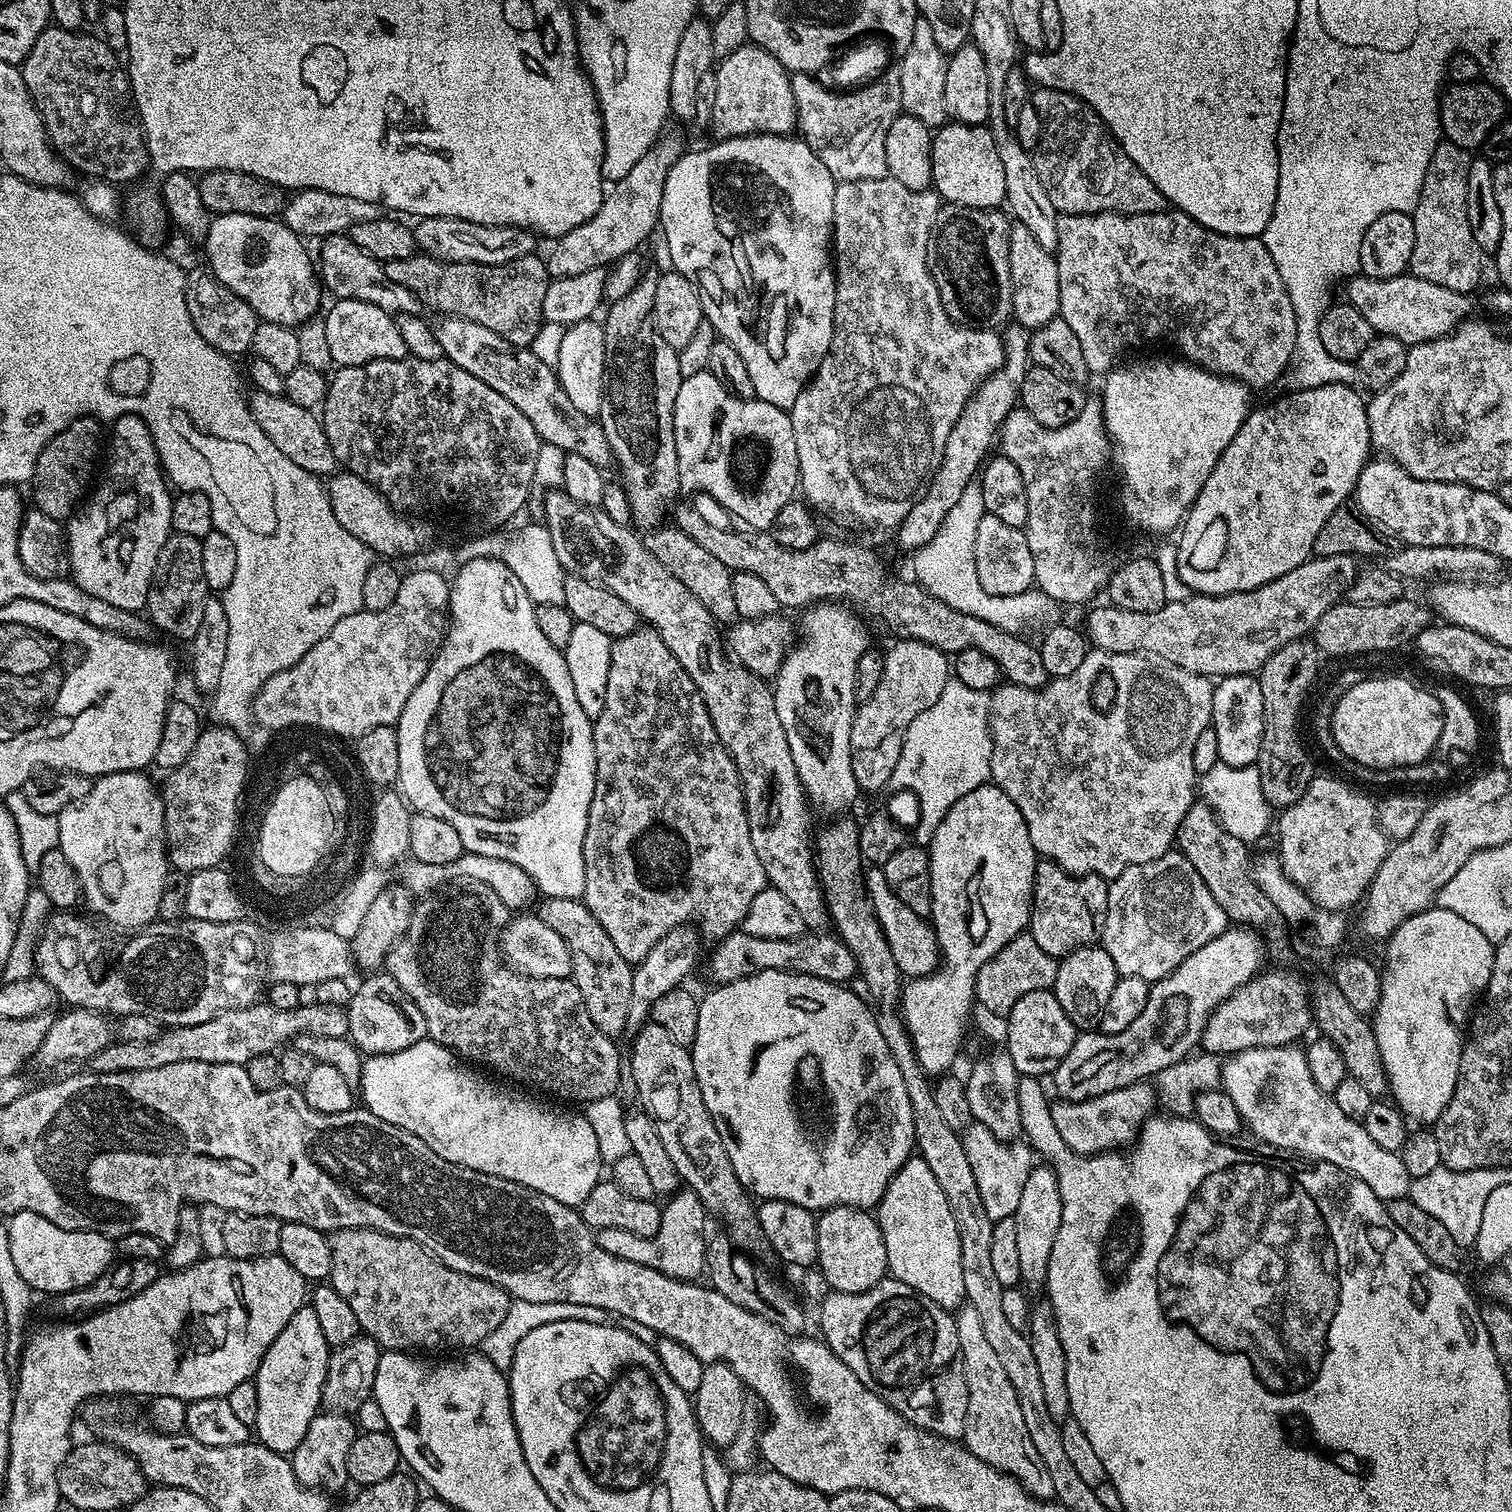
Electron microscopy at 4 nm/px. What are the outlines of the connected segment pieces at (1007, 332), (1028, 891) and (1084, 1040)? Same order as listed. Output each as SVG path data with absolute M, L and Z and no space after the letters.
M1015 322L1003 329L1004 364L997 372L988 375L966 402L958 422L954 424L954 430L950 432L950 438L946 440L946 450L942 450L941 464L930 482L927 494L906 514L906 518L902 518L895 529L894 535L902 547L909 550L921 548L926 546L926 542L930 542L930 538L934 538L934 534L938 534L938 526L942 526L946 514L950 514L951 508L958 503L958 498L962 498L966 486L977 479L982 465L989 459L1004 420L1017 407L1020 387L1030 367L1029 335L1029 329Z
M989 782L978 786L978 790L970 790L970 794L966 794L966 798L958 798L958 802L954 802L954 806L950 806L946 818L942 818L942 822L938 822L938 830L934 830L934 838L927 841L926 851L930 858L930 894L932 895L930 923L936 930L936 940L940 944L942 972L960 984L975 985L980 967L986 962L990 962L990 958L994 958L994 954L998 954L998 950L1002 950L1002 946L1006 946L1006 942L1021 935L1027 929L1028 920L1032 917L1032 891L1034 890L1038 853L1034 842L1030 842L1030 830L1026 826L1026 818L1022 818L1022 810L1018 810L1018 806L1014 806L1014 802L998 785Z
M1243 926L1228 927L1225 932L1218 934L1218 938L1194 950L1194 954L1190 954L1190 958L1186 958L1186 962L1179 964L1166 978L1155 981L1149 987L1146 1010L1142 1010L1142 1014L1138 1014L1138 1018L1134 1018L1134 1022L1130 1022L1126 1030L1118 1034L1105 1034L1099 1030L1081 1031L1074 1046L1070 1046L1070 1054L1066 1054L1056 1071L1051 1073L1050 1080L1056 1083L1055 1095L1062 1100L1089 1100L1098 1098L1098 1094L1110 1094L1110 1090L1122 1090L1126 1086L1167 1072L1178 1061L1193 1055L1206 1022L1212 1017L1212 1011L1226 998L1230 998L1234 990L1250 982L1261 971L1260 963L1263 960L1266 960L1266 944L1253 929Z

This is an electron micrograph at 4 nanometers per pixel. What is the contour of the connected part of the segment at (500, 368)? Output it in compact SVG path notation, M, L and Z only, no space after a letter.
M441 315L437 320L440 321L435 321L432 329L434 338L438 338L438 346L444 351L443 359L454 362L454 366L462 366L462 370L474 374L474 378L482 378L482 382L498 390L502 398L510 398L510 402L530 418L530 426L534 426L545 445L553 444L564 454L582 454L582 458L594 462L594 466L602 470L613 463L610 442L599 419L574 410L574 402L566 398L566 390L562 390L555 367L542 362L542 358L532 353L531 347L517 347L505 336L462 316Z

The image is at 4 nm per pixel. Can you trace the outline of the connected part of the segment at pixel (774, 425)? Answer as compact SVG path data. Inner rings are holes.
M710 371L699 372L693 376L685 376L681 379L680 389L678 390L678 398L674 402L674 446L678 454L678 474L680 475L680 486L685 493L687 492L705 492L708 496L720 500L724 506L730 506L734 500L741 500L740 504L744 508L751 510L754 518L751 524L755 529L768 530L771 529L774 518L778 518L778 510L782 510L782 506L786 506L797 495L800 487L800 463L798 462L798 446L794 442L794 426L792 425L791 415L785 409L778 406L770 406L770 402L762 402L761 400L743 400L738 398L734 393L728 392L726 386L722 386L722 382L718 382L718 378L714 378L714 374ZM737 472L748 472L752 478L752 487L748 481L738 480Z

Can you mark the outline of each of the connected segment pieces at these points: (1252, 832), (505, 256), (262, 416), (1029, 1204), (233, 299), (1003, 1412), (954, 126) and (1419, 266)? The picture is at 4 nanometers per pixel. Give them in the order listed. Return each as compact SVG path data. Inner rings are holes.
M1215 764L1212 769L1206 770L1199 777L1198 792L1202 797L1203 803L1209 804L1214 810L1214 814L1222 822L1222 826L1226 826L1226 830L1230 830L1230 834L1234 834L1234 838L1238 838L1246 845L1255 845L1255 840L1262 839L1267 834L1268 827L1271 824L1273 827L1274 809L1269 804L1266 794L1262 794L1262 778L1260 777L1259 767Z
M426 216L414 224L417 249L425 256L450 262L474 262L475 264L505 264L537 251L537 233L514 226L482 226L478 222L466 222L462 218Z
M257 391L251 393L250 407L258 426L262 426L266 438L270 438L270 442L274 442L274 446L278 446L278 450L282 450L282 454L286 454L286 458L290 458L290 462L298 462L298 466L302 466L302 470L312 472L321 478L327 478L337 471L336 455L326 438L323 419L313 409L294 406L294 402L290 402L283 394L275 396Z
M1033 1167L1030 1178L1026 1178L1026 1186L1022 1186L1022 1198L1018 1201L1014 1226L1023 1287L1028 1290L1043 1289L1048 1282L1050 1250L1054 1250L1054 1238L1058 1238L1058 1226L1062 1226L1062 1194L1052 1167Z
M201 266L193 272L189 271L184 282L184 297L186 310L190 310L190 318L198 334L202 334L202 338L206 338L214 350L239 358L244 351L247 353L251 349L258 323L256 312L245 300L238 298L234 290L227 288L211 270Z
M971 1306L961 1307L955 1318L968 1391L968 1413L962 1437L964 1447L982 1458L982 1462L1015 1478L1030 1495L1039 1500L1053 1499L1056 1491L1054 1481L1050 1479L1050 1470L1042 1466L1042 1458L1038 1458L1038 1450L1034 1450L1034 1442L1030 1442L1030 1433L1026 1431L1026 1422L1022 1419L1022 1406L1018 1406L1018 1394L1014 1394L1006 1369L994 1355L994 1349L982 1331L978 1310Z
M946 122L941 128L935 129L932 138L932 188L940 195L941 201L958 208L996 210L1005 203L1006 178L1002 171L1002 158L998 158L998 146L992 137L991 127Z
M1441 142L1434 150L1434 158L1430 158L1430 166L1426 166L1426 178L1422 182L1416 208L1410 214L1414 222L1414 254L1410 254L1408 263L1408 272L1411 275L1426 278L1426 282L1434 282L1434 286L1446 286L1446 290L1458 290L1469 294L1475 293L1476 283L1484 272L1486 260L1478 242L1474 242L1470 218L1466 214L1466 178L1470 178L1473 159L1473 153L1469 149L1447 142Z

